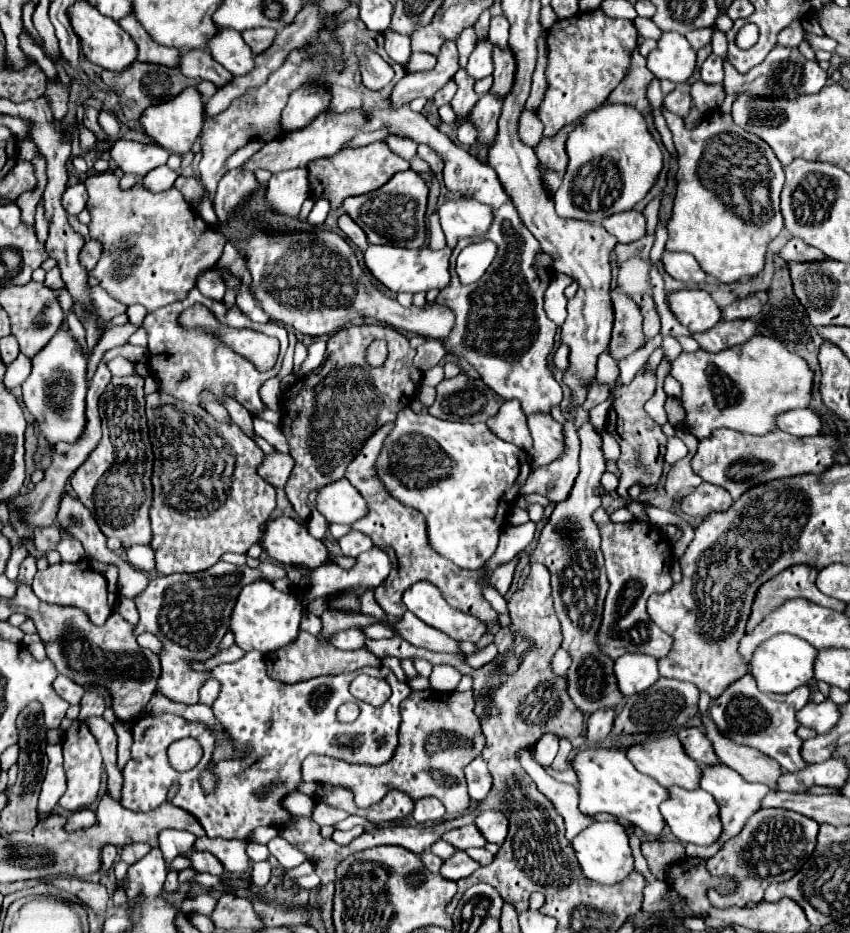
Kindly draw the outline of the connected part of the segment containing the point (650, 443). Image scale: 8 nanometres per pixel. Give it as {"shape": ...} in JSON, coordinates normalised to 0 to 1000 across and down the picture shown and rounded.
{"shape":[[[751,398],[741,413],[732,413],[732,415],[722,417],[720,438],[725,443],[725,451],[718,451],[715,460],[720,464],[727,464],[725,471],[732,479],[732,486],[729,486],[729,492],[727,492],[727,501],[732,505],[732,509],[729,509],[729,520],[727,520],[725,526],[734,535],[739,535],[739,522],[744,518],[755,518],[755,522],[762,524],[762,522],[769,522],[774,518],[776,509],[779,509],[786,471],[779,464],[776,456],[772,451],[767,451],[762,447],[762,443],[758,441],[758,432],[769,423],[769,417],[772,417],[769,400],[758,400],[758,398]]]}

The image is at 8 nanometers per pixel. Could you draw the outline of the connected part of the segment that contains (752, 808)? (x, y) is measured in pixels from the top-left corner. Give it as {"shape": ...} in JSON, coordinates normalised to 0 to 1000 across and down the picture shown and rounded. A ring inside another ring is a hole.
{"shape":[[[842,820],[842,822],[826,824],[824,844],[828,848],[833,848],[835,852],[840,852],[840,856],[842,856],[842,861],[847,865],[847,876],[849,876],[849,884],[852,884],[852,897],[847,899],[849,904],[854,904],[854,899],[861,899],[864,895],[868,895],[868,891],[873,891],[880,876],[887,874],[894,867],[896,856],[901,854],[901,850],[906,849],[906,846],[901,841],[896,841],[896,839],[875,837],[873,831],[868,831],[864,824],[854,822],[854,820]]]}

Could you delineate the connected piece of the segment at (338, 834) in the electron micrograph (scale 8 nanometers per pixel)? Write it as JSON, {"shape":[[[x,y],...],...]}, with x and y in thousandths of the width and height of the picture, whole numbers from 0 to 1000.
{"shape":[[[416,886],[412,891],[393,891],[391,901],[395,901],[398,906],[409,906],[414,899],[419,899],[421,895],[426,895],[426,886]]]}

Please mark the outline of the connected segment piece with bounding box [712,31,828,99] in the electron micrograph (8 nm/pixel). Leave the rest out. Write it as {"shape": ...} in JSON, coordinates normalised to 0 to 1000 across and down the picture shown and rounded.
{"shape":[[[845,33],[840,35],[838,40],[838,53],[840,53],[840,59],[845,59],[849,65],[852,65],[852,76],[854,76],[854,83],[852,83],[852,95],[856,102],[880,102],[880,104],[927,104],[927,106],[934,106],[939,102],[953,102],[953,100],[962,100],[969,91],[972,91],[972,85],[974,85],[974,78],[965,74],[962,65],[951,65],[941,55],[939,50],[922,50],[922,48],[911,48],[908,55],[904,57],[904,61],[892,70],[892,72],[885,72],[880,78],[868,78],[859,68],[856,68],[855,59],[855,42],[852,33]]]}

